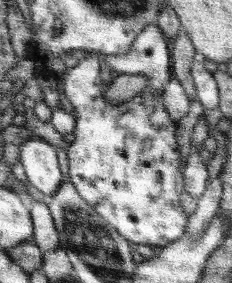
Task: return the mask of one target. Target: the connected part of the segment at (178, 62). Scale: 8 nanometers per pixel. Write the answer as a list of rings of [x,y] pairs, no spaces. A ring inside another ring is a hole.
[[[184,32],[176,37],[174,49],[172,49],[172,72],[173,77],[176,78],[182,87],[186,90],[189,100],[194,101],[197,96],[197,89],[192,77],[191,65],[196,51],[189,35]]]

